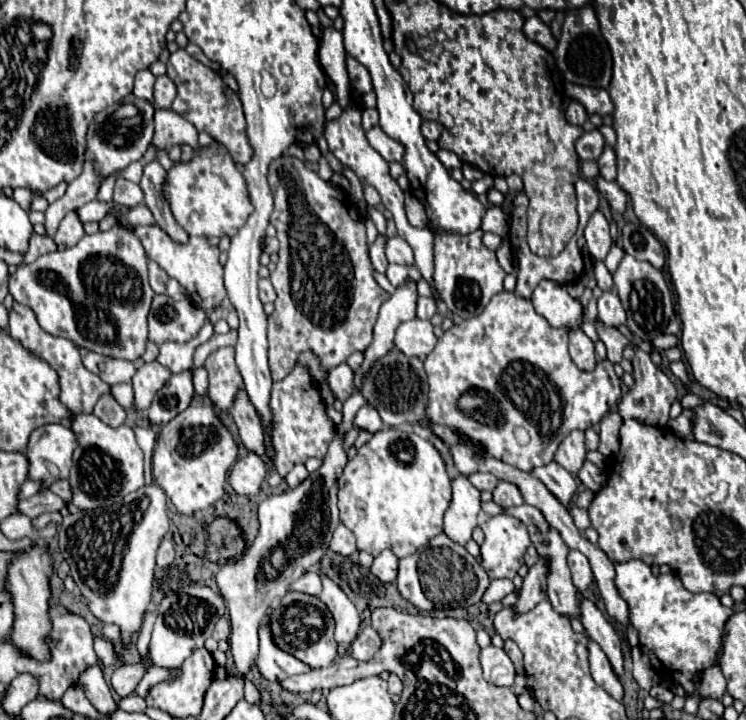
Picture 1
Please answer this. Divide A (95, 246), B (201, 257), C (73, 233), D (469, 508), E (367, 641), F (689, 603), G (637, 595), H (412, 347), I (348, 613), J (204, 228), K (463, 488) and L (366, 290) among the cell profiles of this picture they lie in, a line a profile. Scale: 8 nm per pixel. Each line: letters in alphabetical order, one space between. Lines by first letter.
A
B
C
D K
E
F G
H
I
J
L

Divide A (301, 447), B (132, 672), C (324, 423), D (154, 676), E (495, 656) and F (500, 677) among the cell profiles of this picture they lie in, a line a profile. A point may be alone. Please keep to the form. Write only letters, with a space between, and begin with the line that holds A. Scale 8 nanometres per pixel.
A C
B
D
E F

